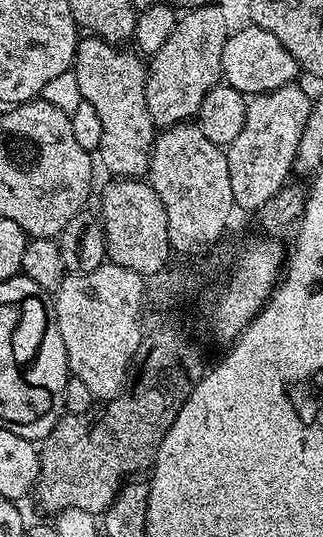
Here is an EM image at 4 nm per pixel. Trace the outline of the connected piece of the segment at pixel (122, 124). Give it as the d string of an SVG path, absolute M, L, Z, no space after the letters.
M97 37L79 38L72 70L76 85L80 85L82 102L92 105L100 117L102 132L97 158L100 163L102 158L102 163L111 171L111 176L137 179L150 170L150 154L154 148L156 128L148 113L146 100L147 64L133 50L122 50L126 49L105 43Z

